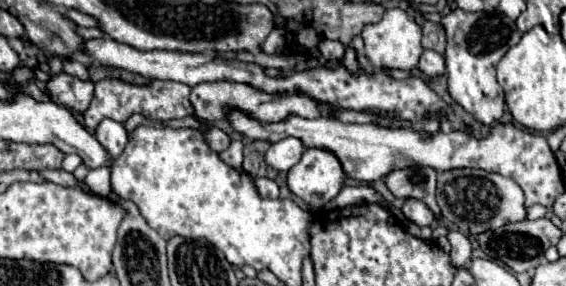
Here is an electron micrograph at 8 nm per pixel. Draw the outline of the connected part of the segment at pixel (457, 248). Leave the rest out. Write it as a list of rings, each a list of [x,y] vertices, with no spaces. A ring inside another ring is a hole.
[[[449,230],[449,242],[451,242],[451,264],[455,268],[463,268],[467,266],[467,262],[471,260],[471,242],[467,236],[463,236],[461,232]]]

